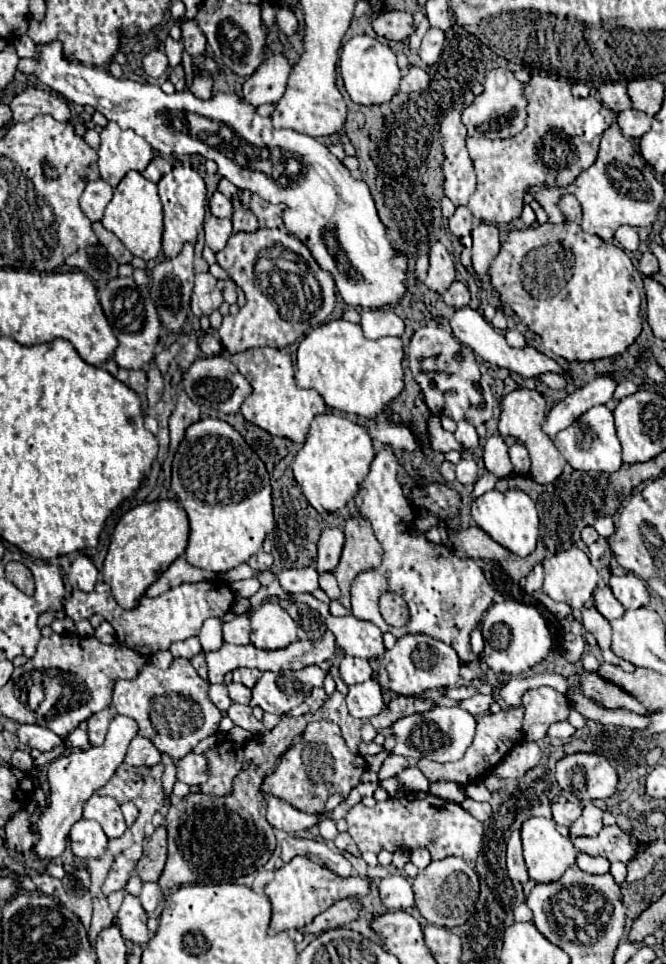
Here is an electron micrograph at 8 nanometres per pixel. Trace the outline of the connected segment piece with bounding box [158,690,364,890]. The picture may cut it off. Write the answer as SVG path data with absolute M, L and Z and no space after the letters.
M334 690L332 696L322 704L316 714L304 716L288 716L280 718L280 724L272 728L268 734L256 734L244 746L246 758L252 762L248 770L242 770L234 778L232 796L214 798L208 794L188 794L184 798L172 800L170 810L166 814L166 830L168 830L168 862L158 880L158 886L172 888L180 884L218 884L218 882L234 882L240 876L252 874L262 868L276 848L274 828L266 822L266 800L260 792L260 784L264 776L274 770L278 758L292 746L292 742L304 732L310 720L324 718L330 722L338 722L342 728L342 736L346 746L352 752L358 752L360 744L360 728L362 720L352 718L346 710L344 694Z

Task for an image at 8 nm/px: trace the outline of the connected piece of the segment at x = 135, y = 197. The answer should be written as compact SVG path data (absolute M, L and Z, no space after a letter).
M128 172L116 186L114 198L106 206L102 224L106 230L116 234L134 256L142 260L154 260L162 250L162 206L156 184L146 180L140 172Z

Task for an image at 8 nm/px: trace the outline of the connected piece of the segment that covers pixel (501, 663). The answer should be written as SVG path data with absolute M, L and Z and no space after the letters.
M502 600L496 602L482 618L482 636L484 636L484 662L494 670L496 674L508 674L516 676L540 660L546 658L552 638L546 626L546 620L540 616L540 612L534 606L520 604L516 600Z

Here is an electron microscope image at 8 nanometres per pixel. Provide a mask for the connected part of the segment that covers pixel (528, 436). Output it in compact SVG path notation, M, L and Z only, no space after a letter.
M518 388L502 400L502 414L500 414L500 422L498 422L498 430L504 438L508 438L508 436L516 438L518 442L522 442L528 448L530 456L534 456L534 466L530 468L530 476L538 484L554 482L566 466L566 458L562 458L558 448L554 446L552 438L546 432L542 432L542 422L546 418L546 412L548 412L546 410L546 400L540 392Z

